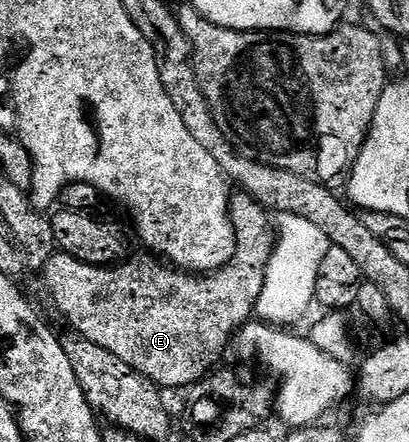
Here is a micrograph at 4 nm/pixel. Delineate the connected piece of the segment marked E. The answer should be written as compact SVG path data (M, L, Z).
M238 191L231 196L230 222L238 235L238 269L227 267L209 275L191 275L153 256L131 256L113 267L86 265L72 255L57 251L48 260L44 270L46 289L59 315L74 328L71 330L77 336L96 343L96 347L104 347L104 351L112 351L116 359L128 363L128 367L154 382L159 390L182 389L185 385L190 387L207 376L210 356L220 352L226 340L234 332L235 336L255 316L272 248L272 221L266 217L269 217L267 210L248 194Z

